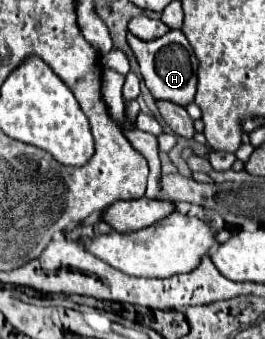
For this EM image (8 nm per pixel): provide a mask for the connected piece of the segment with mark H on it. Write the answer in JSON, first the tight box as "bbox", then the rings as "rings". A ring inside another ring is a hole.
{"bbox":[127,30,197,106],"rings":[[[169,30],[165,36],[161,36],[157,40],[149,40],[149,42],[139,40],[133,34],[127,34],[127,40],[141,66],[141,76],[145,80],[145,86],[149,88],[149,92],[153,94],[155,100],[169,100],[179,106],[187,106],[195,100],[197,58],[181,30]]]}

